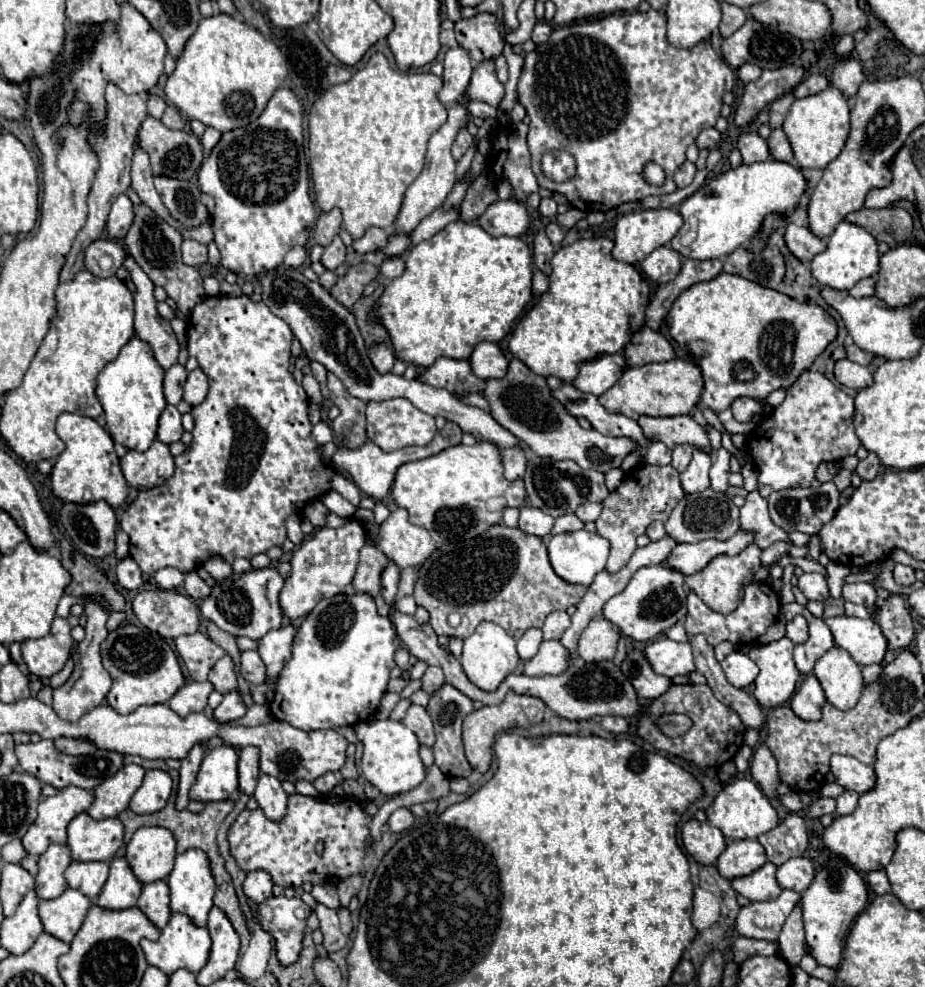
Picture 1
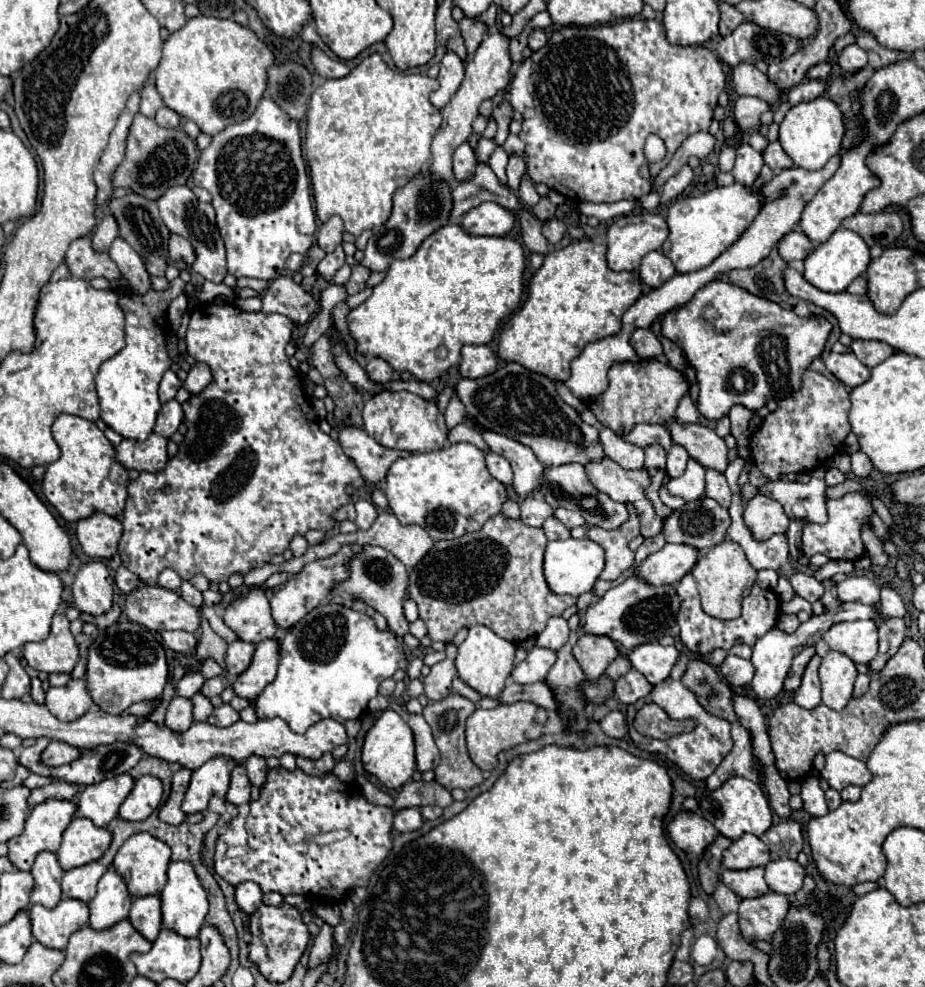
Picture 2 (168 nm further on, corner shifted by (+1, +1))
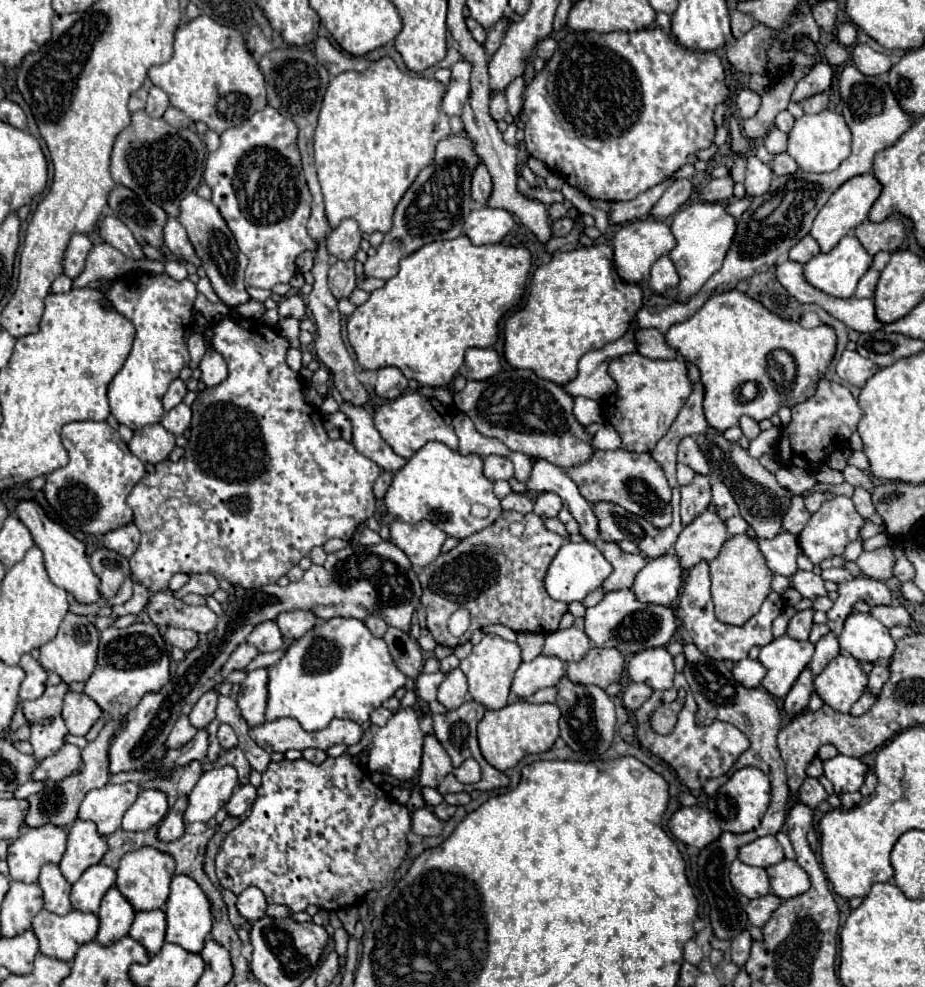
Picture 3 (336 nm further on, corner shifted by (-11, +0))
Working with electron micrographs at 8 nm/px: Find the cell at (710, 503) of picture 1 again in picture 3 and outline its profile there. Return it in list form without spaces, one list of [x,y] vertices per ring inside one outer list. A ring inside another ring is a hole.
[[[703,512],[683,528],[675,542],[675,554],[683,570],[693,568],[699,560],[713,560],[727,540],[727,526],[715,512]]]

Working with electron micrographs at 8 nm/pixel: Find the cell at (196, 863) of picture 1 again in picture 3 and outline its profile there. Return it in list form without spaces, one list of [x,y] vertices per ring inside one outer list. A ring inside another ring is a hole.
[[[173,876],[171,880],[171,892],[165,904],[165,916],[167,916],[167,932],[165,932],[165,942],[177,944],[187,952],[199,954],[209,932],[211,932],[211,904],[207,900],[207,896],[201,892],[201,888],[197,886],[195,880],[191,880],[189,876]]]

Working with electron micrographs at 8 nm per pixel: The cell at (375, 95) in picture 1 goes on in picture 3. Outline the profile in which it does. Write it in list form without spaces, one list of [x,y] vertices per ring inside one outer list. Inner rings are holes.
[[[381,58],[363,72],[341,72],[329,82],[319,112],[319,124],[315,128],[313,154],[325,200],[325,216],[331,228],[337,228],[345,218],[353,218],[359,222],[359,230],[363,234],[389,232],[397,202],[413,184],[417,174],[433,162],[437,142],[451,134],[449,116],[439,116],[443,94],[445,86],[441,82],[427,80],[423,76],[409,76],[401,72],[391,58]]]

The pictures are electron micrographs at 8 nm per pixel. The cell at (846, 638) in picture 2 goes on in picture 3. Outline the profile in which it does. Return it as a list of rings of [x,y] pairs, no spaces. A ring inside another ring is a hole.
[[[851,612],[839,636],[841,648],[859,662],[889,660],[895,652],[895,642],[879,620],[865,612]]]

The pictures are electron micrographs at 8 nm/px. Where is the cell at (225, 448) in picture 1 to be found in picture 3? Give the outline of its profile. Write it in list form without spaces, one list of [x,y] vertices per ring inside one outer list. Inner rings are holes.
[[[227,318],[213,326],[213,348],[225,358],[229,366],[229,376],[221,384],[213,388],[205,388],[199,392],[197,400],[193,402],[193,420],[191,420],[191,438],[185,446],[185,456],[177,460],[175,464],[155,464],[155,472],[147,472],[131,490],[127,496],[127,504],[133,510],[133,524],[141,532],[141,542],[135,550],[135,554],[129,558],[131,562],[131,580],[143,584],[151,592],[167,592],[169,580],[177,572],[185,574],[199,574],[209,572],[217,580],[225,578],[235,586],[241,588],[259,588],[265,584],[275,584],[281,576],[285,576],[293,566],[299,564],[301,558],[309,556],[309,552],[315,546],[323,546],[331,538],[339,540],[351,540],[355,534],[355,526],[369,520],[375,510],[375,496],[373,496],[373,484],[379,476],[379,466],[355,450],[353,444],[345,440],[331,440],[323,428],[323,416],[320,411],[305,402],[303,398],[303,384],[299,380],[299,374],[293,372],[287,362],[285,354],[289,350],[289,342],[275,330],[263,324],[255,318]]]

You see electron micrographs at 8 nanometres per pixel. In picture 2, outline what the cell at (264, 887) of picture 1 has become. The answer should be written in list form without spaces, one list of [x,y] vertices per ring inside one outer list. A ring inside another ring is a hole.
[[[253,881],[239,883],[237,891],[235,891],[235,901],[245,913],[253,913],[263,903],[263,891]]]

